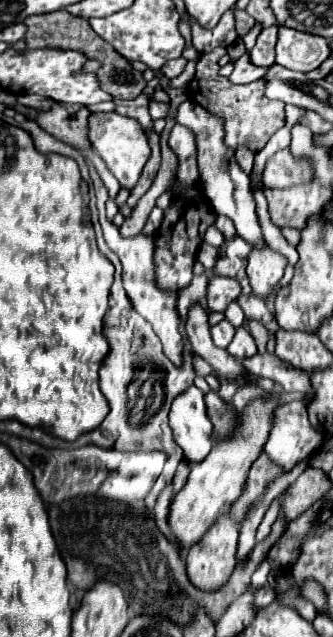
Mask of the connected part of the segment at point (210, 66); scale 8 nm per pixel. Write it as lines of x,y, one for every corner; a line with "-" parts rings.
214,48
212,52
200,56
200,60
196,64
194,80
186,86
186,96
188,96
188,100
198,100
198,104
202,104
202,108
214,112
214,116
222,116
228,148
236,150
238,146
246,146
248,150
258,152
264,148
268,138
286,124
284,104
278,100
268,100
264,96
264,86
266,86
264,78
242,86
242,84
230,84
228,78
220,76
218,60
224,54
226,54
226,48

